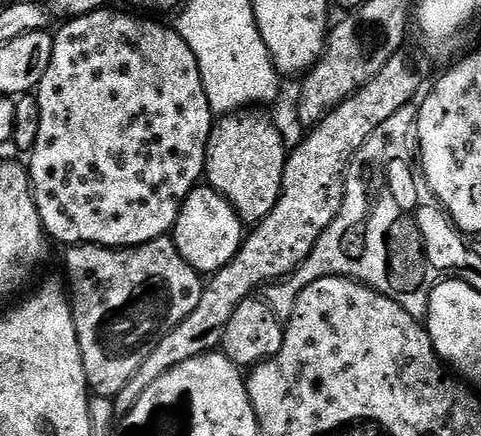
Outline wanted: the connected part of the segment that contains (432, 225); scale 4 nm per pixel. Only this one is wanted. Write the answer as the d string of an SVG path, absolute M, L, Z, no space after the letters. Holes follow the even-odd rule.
M414 106L393 113L385 125L373 129L369 141L357 149L347 167L347 188L341 213L325 229L313 253L294 273L268 286L265 291L267 304L281 320L288 320L293 313L297 297L313 281L330 275L342 275L356 280L389 297L401 305L417 320L425 315L425 289L443 282L441 273L455 269L455 233L458 228L438 203L433 211L421 209L415 203L413 181L407 167L417 167L413 154L415 133ZM417 223L421 233L417 233Z

